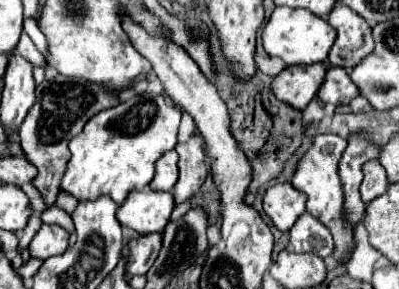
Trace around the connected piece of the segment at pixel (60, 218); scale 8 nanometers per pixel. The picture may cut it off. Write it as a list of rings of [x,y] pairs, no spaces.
[[[55,203],[41,213],[41,220],[45,224],[61,225],[61,227],[67,229],[69,233],[75,231],[75,229],[73,229],[73,221],[71,221],[71,217],[67,215],[67,211],[63,211],[61,207],[57,207]]]

